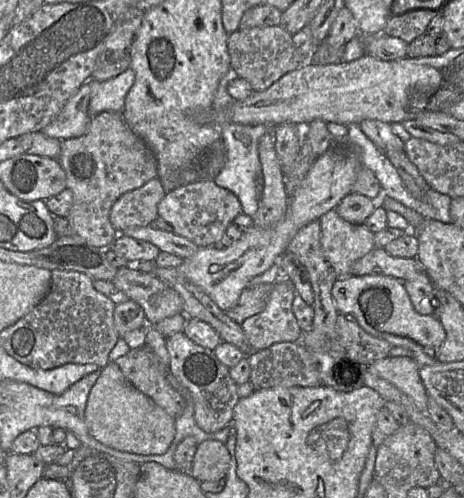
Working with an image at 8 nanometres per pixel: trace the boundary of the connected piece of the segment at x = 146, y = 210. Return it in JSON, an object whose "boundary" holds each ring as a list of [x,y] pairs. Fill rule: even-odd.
{"boundary":[[[159,178],[122,194],[110,211],[110,222],[120,233],[131,227],[148,226],[158,217],[158,205],[166,194]]]}

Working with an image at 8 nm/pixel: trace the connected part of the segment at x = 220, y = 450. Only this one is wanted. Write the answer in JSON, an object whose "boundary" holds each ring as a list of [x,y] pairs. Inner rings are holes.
{"boundary":[[[206,440],[197,445],[190,475],[199,482],[218,481],[226,477],[230,453],[224,443]]]}

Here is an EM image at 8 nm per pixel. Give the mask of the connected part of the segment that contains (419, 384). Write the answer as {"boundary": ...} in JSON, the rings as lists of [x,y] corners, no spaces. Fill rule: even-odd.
{"boundary":[[[387,356],[374,361],[369,371],[390,382],[426,413],[429,396],[420,377],[420,366],[407,356]]]}

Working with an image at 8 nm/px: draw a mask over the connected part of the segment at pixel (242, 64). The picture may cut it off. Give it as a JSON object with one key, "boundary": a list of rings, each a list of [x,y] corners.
{"boundary":[[[281,25],[238,29],[228,36],[230,65],[240,78],[246,79],[254,92],[264,91],[282,76],[305,65],[305,57],[293,42],[293,35]]]}

